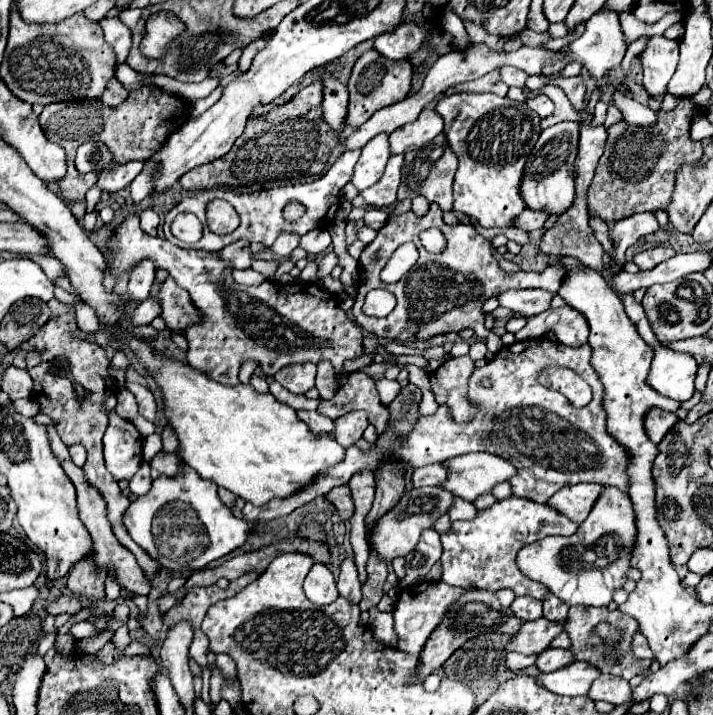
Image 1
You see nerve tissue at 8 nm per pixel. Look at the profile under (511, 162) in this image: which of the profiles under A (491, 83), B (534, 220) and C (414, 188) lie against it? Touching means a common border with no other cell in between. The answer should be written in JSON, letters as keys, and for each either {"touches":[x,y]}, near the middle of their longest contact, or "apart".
{"A":{"touches":[490,92]},"B":{"touches":[518,215]},"C":{"touches":[456,168]}}

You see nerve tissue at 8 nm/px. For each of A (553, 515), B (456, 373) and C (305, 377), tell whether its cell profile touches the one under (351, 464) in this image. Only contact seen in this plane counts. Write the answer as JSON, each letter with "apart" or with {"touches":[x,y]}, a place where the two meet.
{"A":{"touches":[529,498]},"B":{"touches":[469,398]},"C":"apart"}

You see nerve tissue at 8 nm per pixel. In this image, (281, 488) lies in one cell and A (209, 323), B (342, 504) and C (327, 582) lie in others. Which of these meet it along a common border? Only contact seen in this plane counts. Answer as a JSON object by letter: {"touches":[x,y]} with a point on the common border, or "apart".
{"A":{"touches":[210,378]},"B":"apart","C":"apart"}

